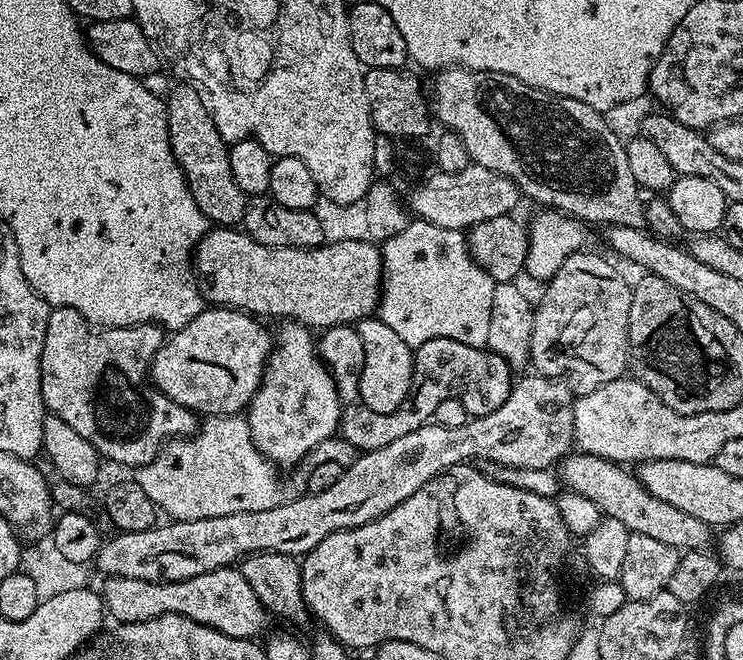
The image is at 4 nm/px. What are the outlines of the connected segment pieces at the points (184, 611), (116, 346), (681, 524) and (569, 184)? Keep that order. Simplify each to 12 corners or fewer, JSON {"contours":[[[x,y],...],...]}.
{"contours":[[[236,566],[185,580],[110,576],[116,624],[166,614],[259,637],[266,610]],[[52,308],[45,409],[141,468],[197,413],[152,385],[159,324]],[[588,452],[559,463],[565,489],[633,535],[685,551],[708,524],[654,497],[633,471]],[[437,71],[472,163],[585,225],[645,227],[605,113]]]}

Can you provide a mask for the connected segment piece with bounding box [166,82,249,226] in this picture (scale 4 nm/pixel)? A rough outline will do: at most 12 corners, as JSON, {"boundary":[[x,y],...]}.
{"boundary":[[203,95],[166,96],[170,146],[190,194],[216,226],[244,219],[249,197]]}

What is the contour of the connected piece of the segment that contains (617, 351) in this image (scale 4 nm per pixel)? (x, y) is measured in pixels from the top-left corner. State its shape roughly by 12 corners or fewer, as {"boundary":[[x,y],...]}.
{"boundary":[[581,250],[532,313],[531,367],[593,392],[629,371],[632,284]]}

